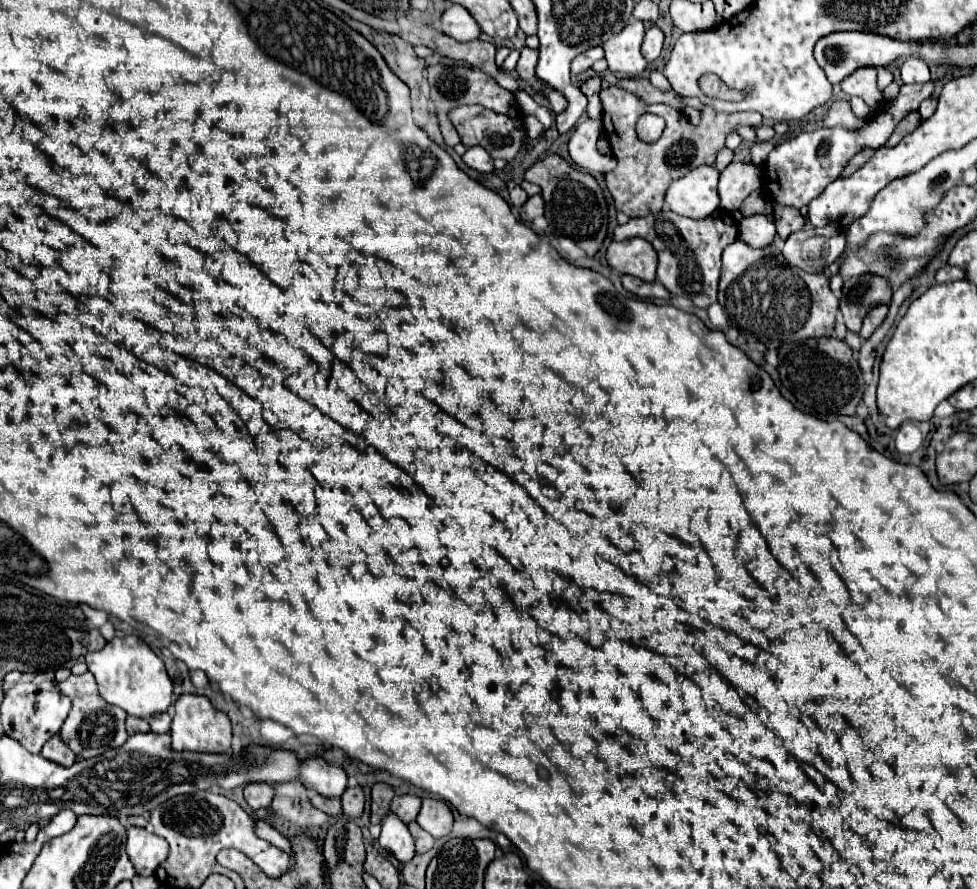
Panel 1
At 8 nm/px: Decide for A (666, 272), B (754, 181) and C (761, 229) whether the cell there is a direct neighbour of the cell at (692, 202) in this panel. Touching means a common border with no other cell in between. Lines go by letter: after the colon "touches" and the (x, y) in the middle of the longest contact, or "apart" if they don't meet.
A: touches (688, 216)
B: touches (717, 191)
C: apart

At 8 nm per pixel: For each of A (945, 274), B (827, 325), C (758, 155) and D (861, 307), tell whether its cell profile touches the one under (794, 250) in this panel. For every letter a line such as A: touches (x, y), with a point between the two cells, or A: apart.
A: apart
B: touches (796, 266)
C: apart
D: apart

